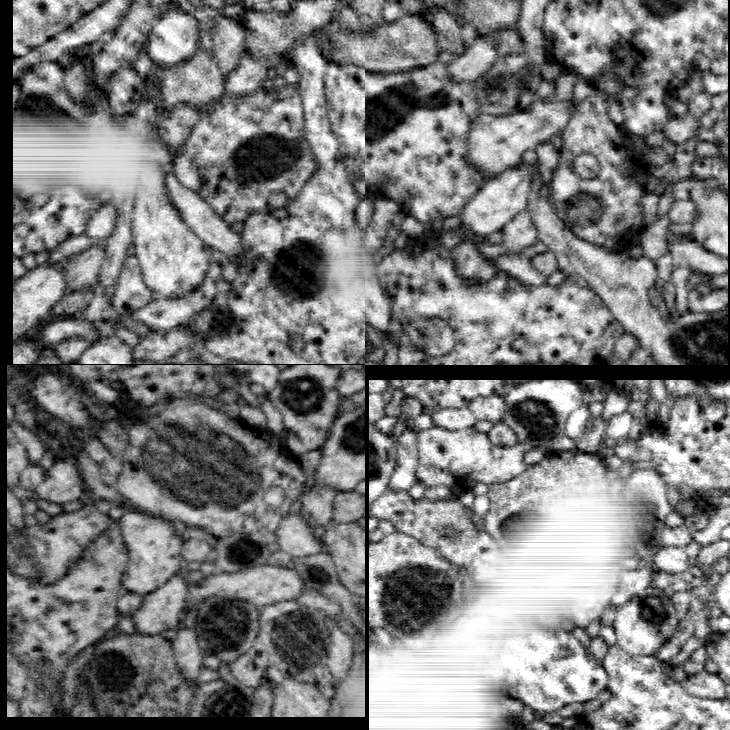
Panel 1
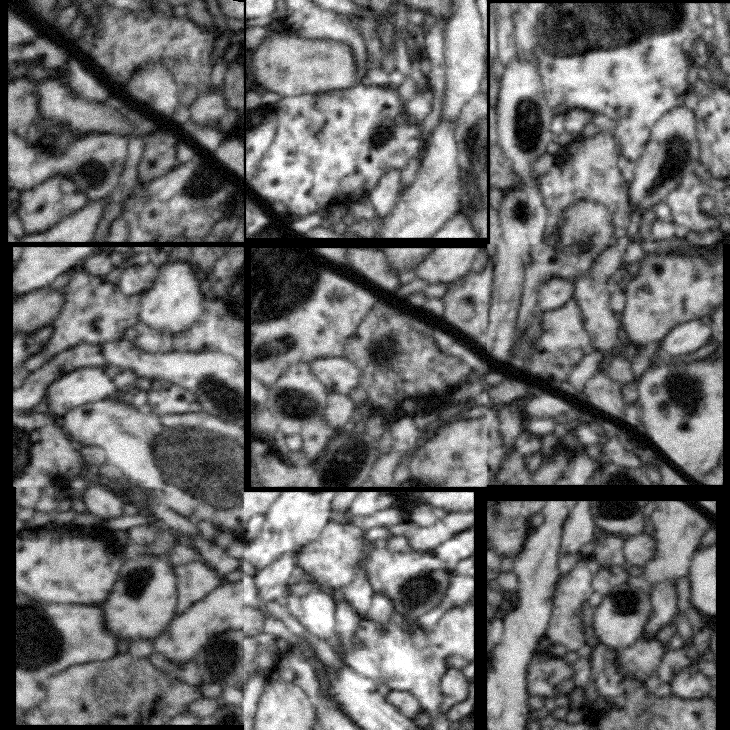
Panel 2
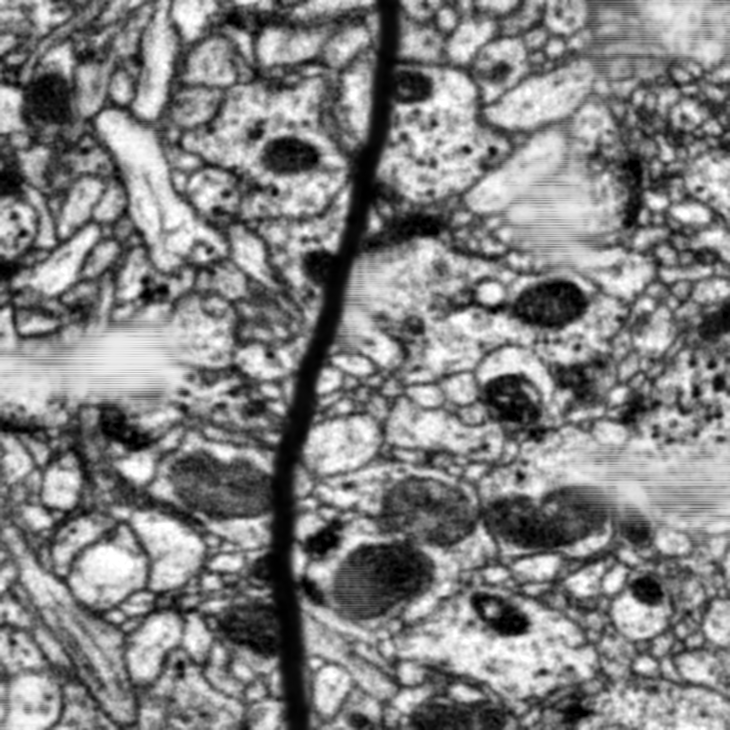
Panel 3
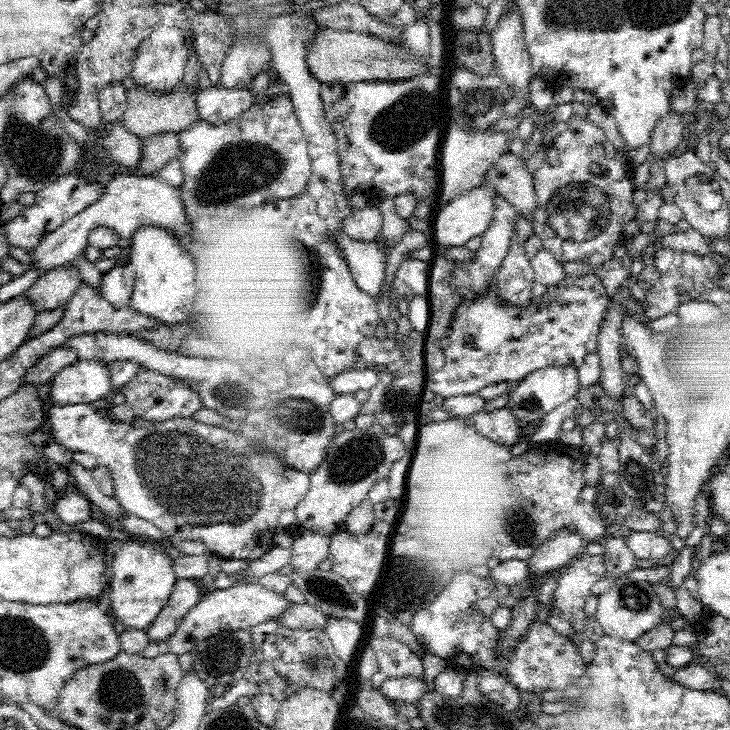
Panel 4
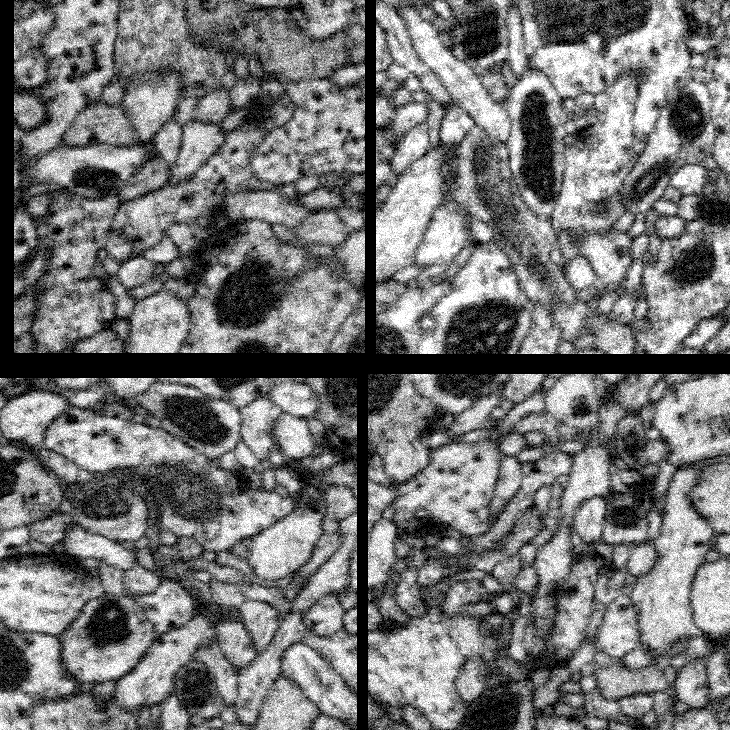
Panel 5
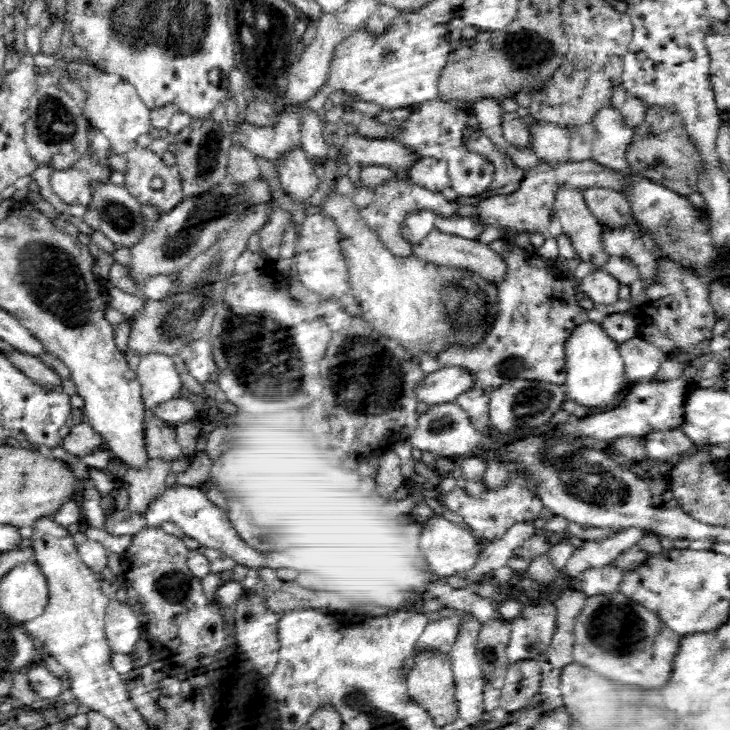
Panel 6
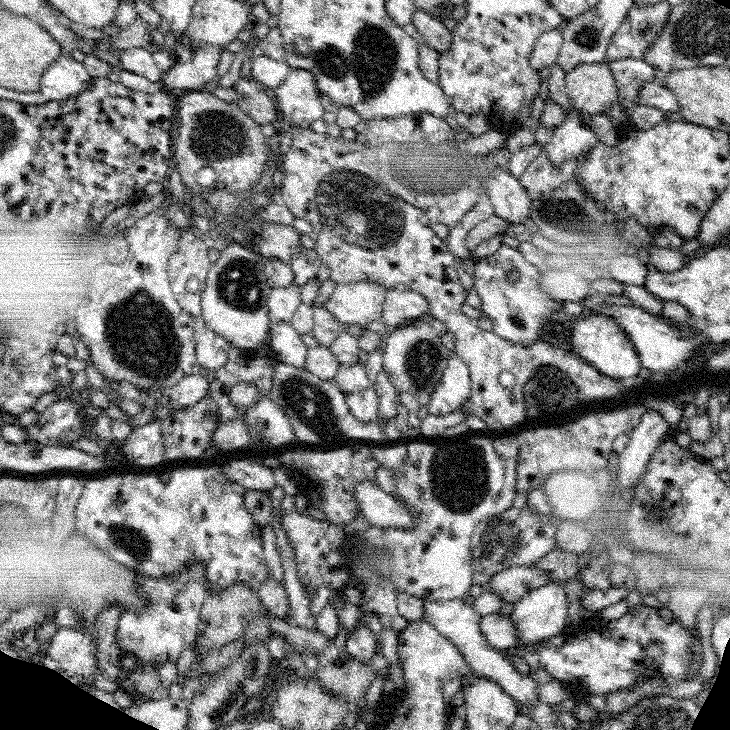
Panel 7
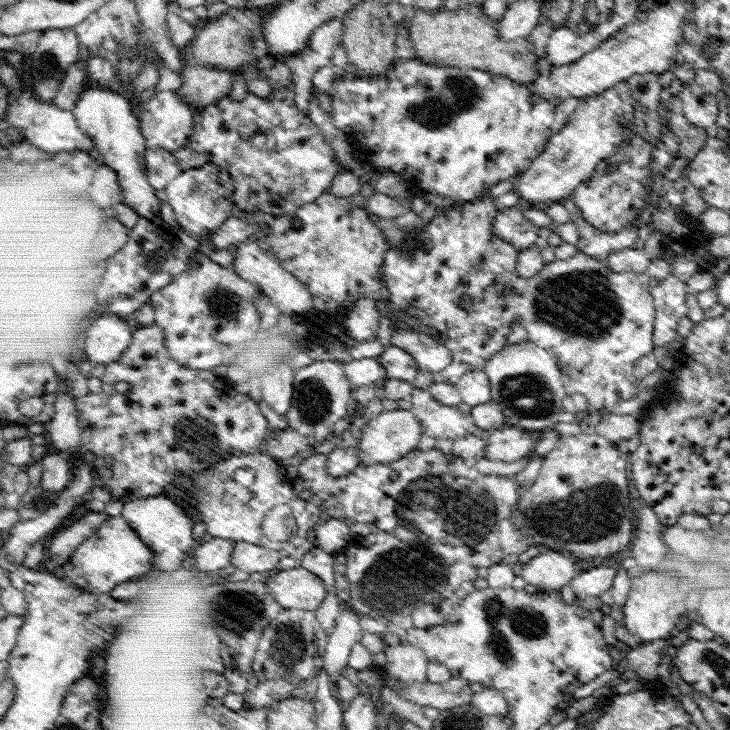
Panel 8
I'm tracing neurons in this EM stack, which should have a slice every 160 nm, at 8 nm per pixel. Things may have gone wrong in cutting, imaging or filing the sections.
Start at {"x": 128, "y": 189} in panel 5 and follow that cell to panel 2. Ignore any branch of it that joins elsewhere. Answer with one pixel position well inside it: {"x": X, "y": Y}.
{"x": 160, "y": 157}

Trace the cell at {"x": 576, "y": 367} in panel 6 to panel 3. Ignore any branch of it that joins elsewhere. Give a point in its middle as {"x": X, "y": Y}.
{"x": 176, "y": 238}

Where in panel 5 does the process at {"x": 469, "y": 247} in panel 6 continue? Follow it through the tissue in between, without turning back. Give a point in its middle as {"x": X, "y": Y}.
{"x": 325, "y": 227}

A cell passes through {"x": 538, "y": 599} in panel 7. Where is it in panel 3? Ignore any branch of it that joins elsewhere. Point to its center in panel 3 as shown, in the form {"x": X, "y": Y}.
{"x": 49, "y": 279}

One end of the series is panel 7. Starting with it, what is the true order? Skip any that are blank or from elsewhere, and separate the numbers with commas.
7, 8, 3, 1, 4, 2, 5, 6

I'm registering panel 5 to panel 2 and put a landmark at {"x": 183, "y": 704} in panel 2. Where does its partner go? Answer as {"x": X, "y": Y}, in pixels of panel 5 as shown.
{"x": 157, "y": 725}

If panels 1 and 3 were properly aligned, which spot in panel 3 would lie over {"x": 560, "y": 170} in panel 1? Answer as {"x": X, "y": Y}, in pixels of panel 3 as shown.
{"x": 545, "y": 169}

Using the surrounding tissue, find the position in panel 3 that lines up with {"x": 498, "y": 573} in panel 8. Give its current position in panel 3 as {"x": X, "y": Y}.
{"x": 484, "y": 571}

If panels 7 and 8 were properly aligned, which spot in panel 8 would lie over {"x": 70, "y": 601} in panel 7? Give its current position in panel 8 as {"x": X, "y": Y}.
{"x": 518, "y": 14}

